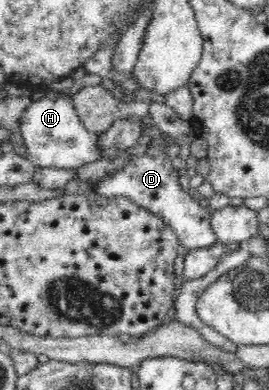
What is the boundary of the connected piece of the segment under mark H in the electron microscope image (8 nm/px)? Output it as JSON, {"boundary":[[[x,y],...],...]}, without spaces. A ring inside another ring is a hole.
{"boundary":[[[66,91],[54,98],[46,96],[32,100],[20,115],[20,130],[27,148],[28,158],[37,169],[77,169],[94,161],[107,160],[96,146],[97,135],[89,133],[71,103]]]}

